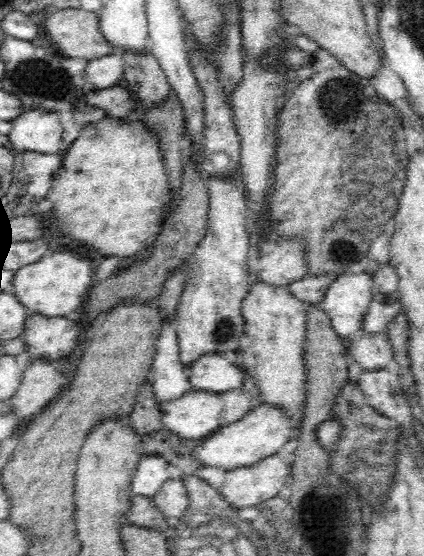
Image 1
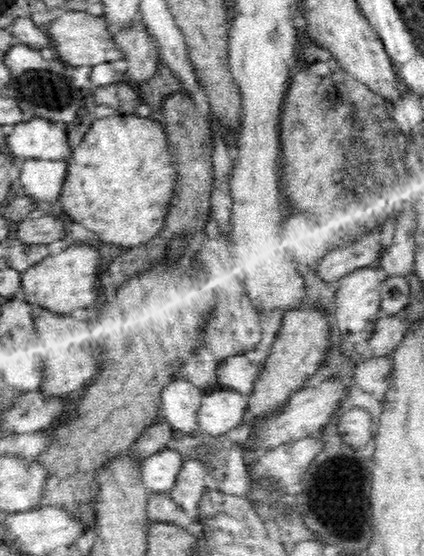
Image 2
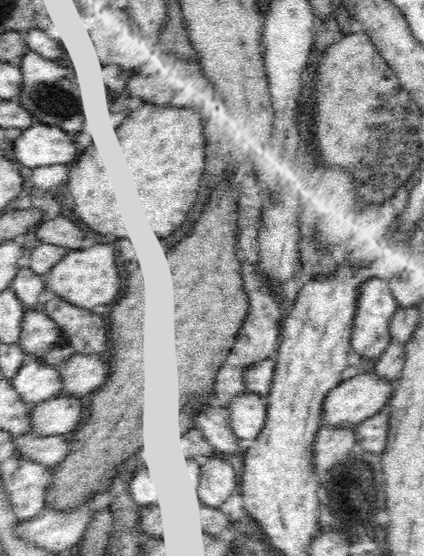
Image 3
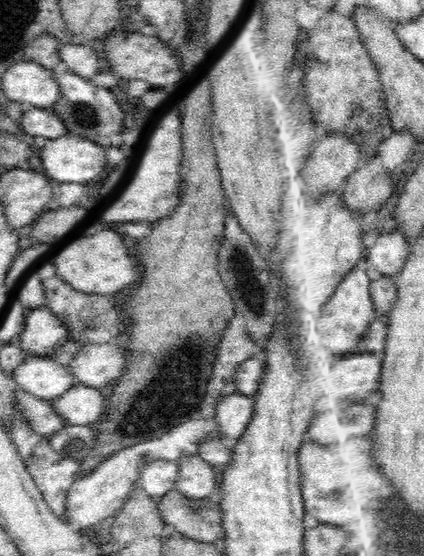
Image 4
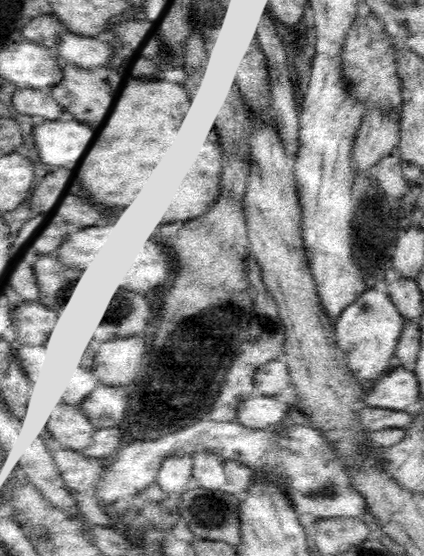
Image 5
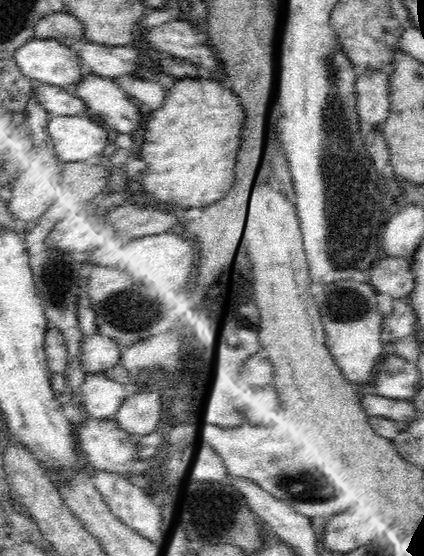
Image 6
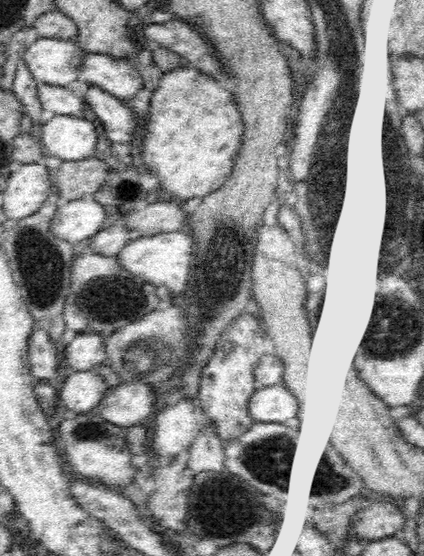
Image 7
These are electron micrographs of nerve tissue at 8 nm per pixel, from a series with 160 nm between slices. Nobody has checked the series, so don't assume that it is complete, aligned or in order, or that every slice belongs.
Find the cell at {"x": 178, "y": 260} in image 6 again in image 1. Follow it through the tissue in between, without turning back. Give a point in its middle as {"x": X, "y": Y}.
{"x": 59, "y": 284}

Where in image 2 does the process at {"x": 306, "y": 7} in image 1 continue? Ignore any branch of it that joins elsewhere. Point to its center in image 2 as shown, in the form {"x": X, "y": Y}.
{"x": 335, "y": 21}

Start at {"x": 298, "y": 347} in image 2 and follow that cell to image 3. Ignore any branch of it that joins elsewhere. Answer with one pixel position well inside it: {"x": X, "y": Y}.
{"x": 279, "y": 489}

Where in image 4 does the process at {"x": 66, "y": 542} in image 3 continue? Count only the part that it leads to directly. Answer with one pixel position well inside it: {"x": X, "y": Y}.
{"x": 90, "y": 500}

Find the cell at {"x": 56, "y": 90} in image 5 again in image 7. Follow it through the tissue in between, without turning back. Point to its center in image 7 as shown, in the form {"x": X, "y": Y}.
{"x": 120, "y": 123}

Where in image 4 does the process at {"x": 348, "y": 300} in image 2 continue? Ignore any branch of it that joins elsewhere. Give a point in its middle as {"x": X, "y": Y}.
{"x": 351, "y": 311}

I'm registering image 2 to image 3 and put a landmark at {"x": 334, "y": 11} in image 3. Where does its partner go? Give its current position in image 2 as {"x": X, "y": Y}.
{"x": 313, "y": 23}

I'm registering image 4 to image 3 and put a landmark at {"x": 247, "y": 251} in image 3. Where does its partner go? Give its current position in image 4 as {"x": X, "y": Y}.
{"x": 220, "y": 246}

